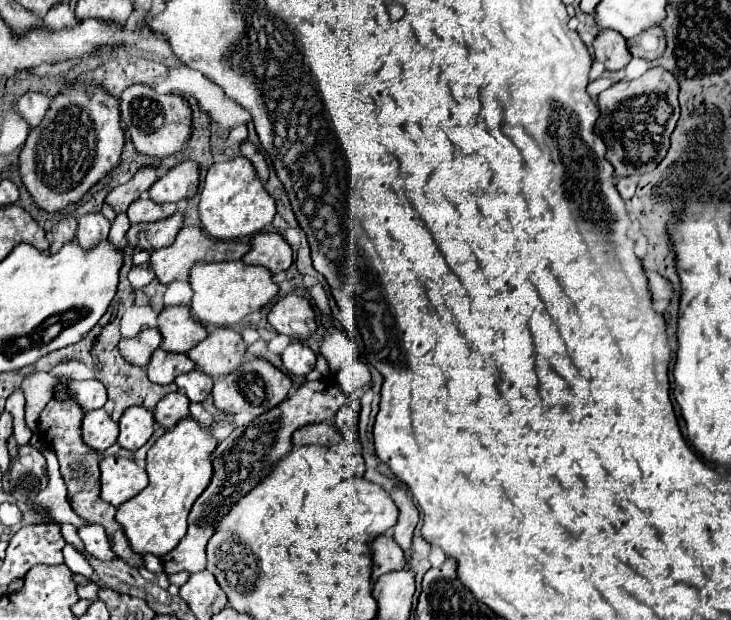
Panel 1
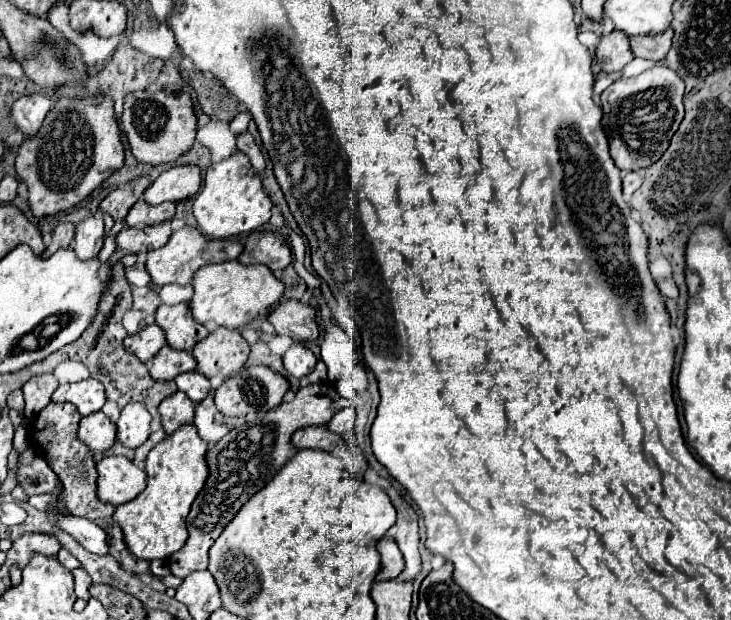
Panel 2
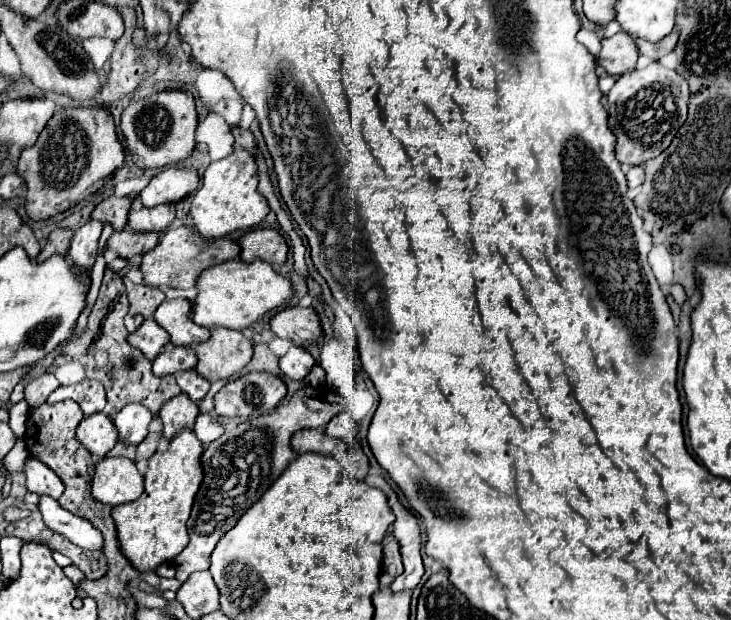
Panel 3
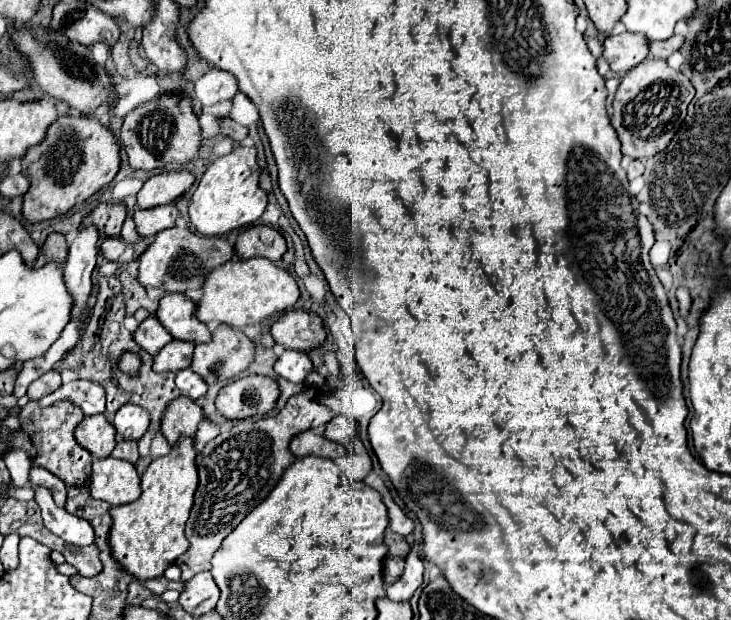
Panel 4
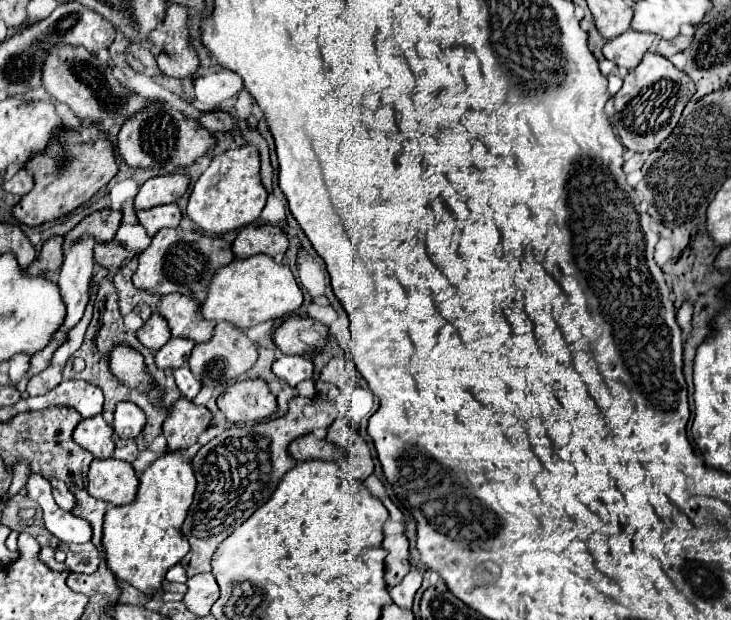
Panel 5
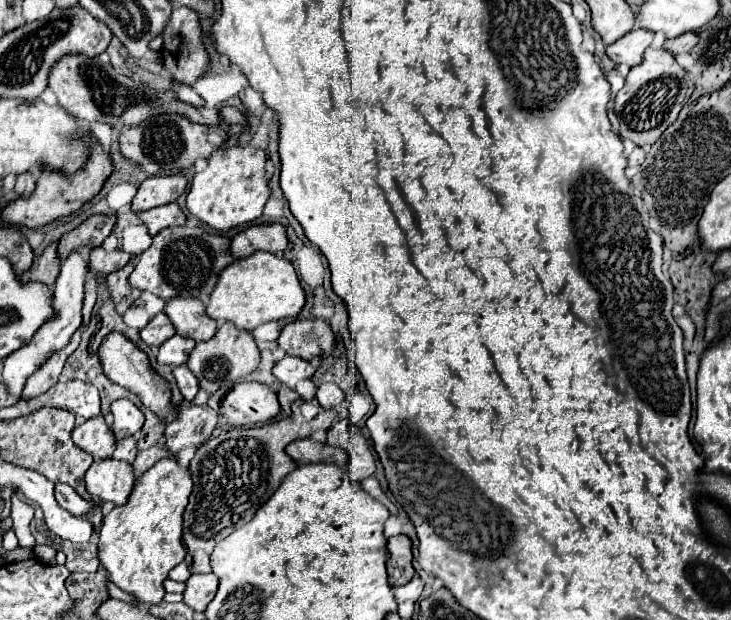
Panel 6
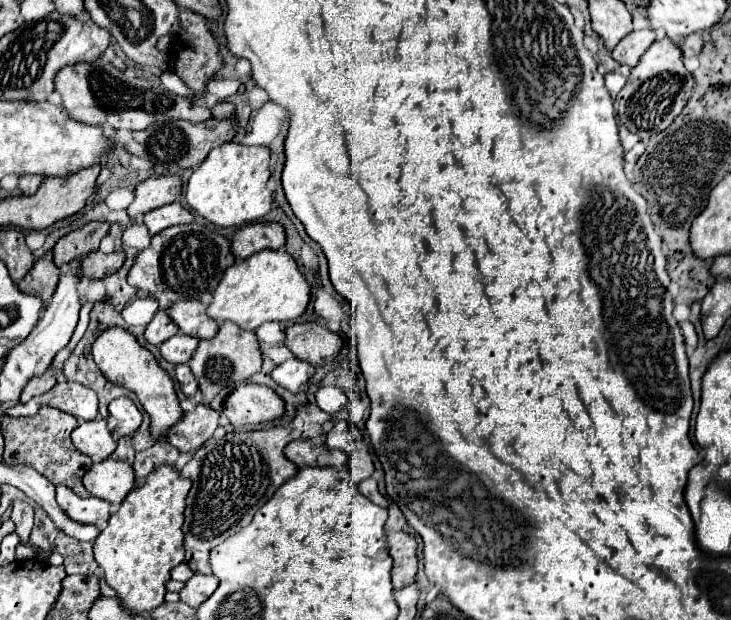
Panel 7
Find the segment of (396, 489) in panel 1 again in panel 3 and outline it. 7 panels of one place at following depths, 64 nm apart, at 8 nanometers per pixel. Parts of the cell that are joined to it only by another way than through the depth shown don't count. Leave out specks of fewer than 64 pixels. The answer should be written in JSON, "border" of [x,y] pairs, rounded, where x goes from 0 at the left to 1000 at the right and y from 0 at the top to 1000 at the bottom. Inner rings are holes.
{"border":[[[503,765],[501,777],[506,784],[517,784],[520,790],[528,794],[534,819],[542,832],[542,842],[536,845],[536,861],[547,877],[547,890],[550,890],[550,906],[553,906],[553,923],[534,942],[534,948],[539,955],[547,952],[566,952],[569,942],[575,939],[577,926],[580,926],[580,913],[577,913],[577,897],[575,897],[575,852],[572,852],[572,839],[569,832],[555,823],[547,806],[544,797],[534,787],[534,781],[520,768],[520,765]]]}

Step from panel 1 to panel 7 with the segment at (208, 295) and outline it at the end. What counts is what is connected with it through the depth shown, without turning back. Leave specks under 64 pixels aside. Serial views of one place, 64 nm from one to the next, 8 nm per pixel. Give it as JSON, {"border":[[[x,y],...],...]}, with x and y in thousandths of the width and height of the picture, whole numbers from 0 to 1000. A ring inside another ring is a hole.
{"border":[[[356,403],[342,416],[317,426],[298,465],[293,468],[293,484],[285,494],[285,506],[298,519],[320,519],[331,532],[350,532],[356,523],[369,519],[372,513],[405,516],[416,506],[424,484],[424,458],[410,439],[405,419],[389,403]]]}

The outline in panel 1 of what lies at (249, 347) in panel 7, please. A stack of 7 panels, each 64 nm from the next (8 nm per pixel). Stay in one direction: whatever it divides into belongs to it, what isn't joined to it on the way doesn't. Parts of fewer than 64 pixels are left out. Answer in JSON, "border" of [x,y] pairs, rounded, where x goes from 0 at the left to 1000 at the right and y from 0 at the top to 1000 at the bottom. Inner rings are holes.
{"border":[[[295,529],[271,558],[265,558],[257,574],[268,590],[290,610],[315,603],[323,597],[337,571],[337,555],[331,542],[315,529]]]}

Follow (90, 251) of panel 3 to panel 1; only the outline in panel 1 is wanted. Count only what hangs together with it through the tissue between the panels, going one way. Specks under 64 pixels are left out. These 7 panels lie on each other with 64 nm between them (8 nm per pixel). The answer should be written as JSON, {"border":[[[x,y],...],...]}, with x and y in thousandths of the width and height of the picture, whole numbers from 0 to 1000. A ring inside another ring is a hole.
{"border":[[[123,342],[107,355],[104,387],[115,400],[126,400],[131,390],[145,387],[150,374],[150,358],[142,352],[140,342]]]}

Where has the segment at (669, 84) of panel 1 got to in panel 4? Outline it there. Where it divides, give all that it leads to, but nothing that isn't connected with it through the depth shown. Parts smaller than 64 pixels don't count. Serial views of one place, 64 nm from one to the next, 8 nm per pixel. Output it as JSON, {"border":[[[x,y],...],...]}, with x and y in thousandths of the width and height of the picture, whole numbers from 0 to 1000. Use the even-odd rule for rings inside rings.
{"border":[[[886,97],[856,116],[837,165],[837,206],[851,229],[851,248],[867,258],[895,252],[911,239],[922,213],[938,190],[938,174],[949,158],[944,129],[919,113],[908,97]]]}

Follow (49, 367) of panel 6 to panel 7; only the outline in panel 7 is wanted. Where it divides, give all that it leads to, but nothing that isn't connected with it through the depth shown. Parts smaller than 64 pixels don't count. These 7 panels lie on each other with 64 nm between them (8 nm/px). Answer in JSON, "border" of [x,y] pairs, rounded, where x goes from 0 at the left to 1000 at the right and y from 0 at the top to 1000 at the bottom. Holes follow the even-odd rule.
{"border":[[[68,590],[66,600],[60,600],[57,606],[41,610],[41,616],[38,616],[38,619],[33,623],[33,629],[30,629],[27,648],[38,648],[41,642],[47,642],[47,639],[52,639],[52,635],[66,632],[74,619],[77,619],[77,600],[74,600],[74,594]]]}

